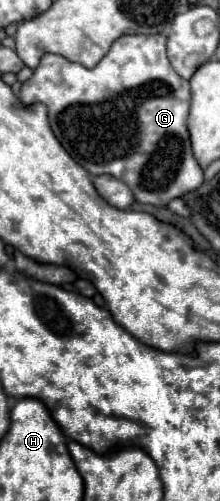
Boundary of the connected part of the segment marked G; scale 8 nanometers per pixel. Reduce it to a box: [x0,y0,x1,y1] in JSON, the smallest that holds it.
[19,34,203,206]

